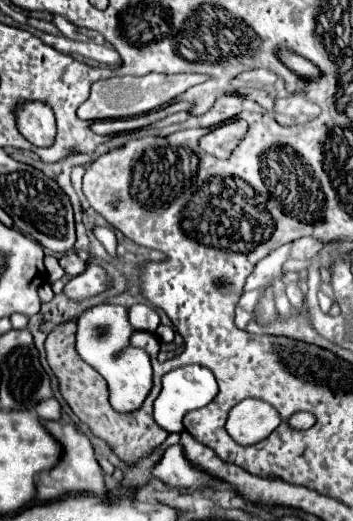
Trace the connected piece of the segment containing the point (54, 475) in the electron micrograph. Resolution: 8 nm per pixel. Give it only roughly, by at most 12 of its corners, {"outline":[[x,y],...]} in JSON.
{"outline":[[42,424],[62,460],[36,476],[36,500],[106,494],[90,440],[74,424]]}

